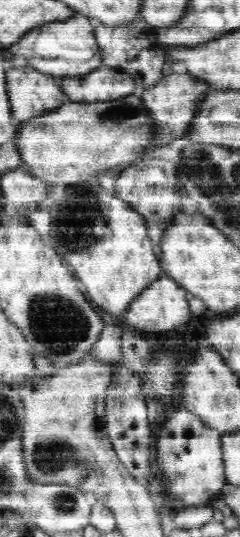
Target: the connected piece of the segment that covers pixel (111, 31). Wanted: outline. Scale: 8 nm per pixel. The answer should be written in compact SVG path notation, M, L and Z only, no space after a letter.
M141 18L134 22L135 24L125 27L107 27L99 24L94 30L99 30L95 32L95 39L99 45L99 52L102 53L102 66L120 69L131 75L140 91L155 86L155 83L162 79L161 70L165 64L165 53L163 45L157 39L158 28Z

